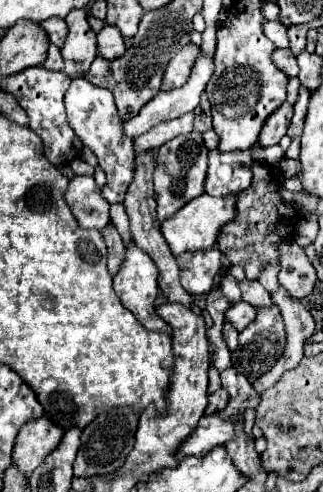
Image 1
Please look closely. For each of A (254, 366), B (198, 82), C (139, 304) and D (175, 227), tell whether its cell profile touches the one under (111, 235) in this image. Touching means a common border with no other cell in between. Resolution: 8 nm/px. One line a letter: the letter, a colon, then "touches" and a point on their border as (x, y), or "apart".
A: apart
B: apart
C: touches (121, 260)
D: apart

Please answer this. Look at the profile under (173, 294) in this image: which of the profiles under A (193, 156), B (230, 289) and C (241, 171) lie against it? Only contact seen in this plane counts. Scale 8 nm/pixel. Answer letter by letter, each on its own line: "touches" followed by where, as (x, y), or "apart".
A: touches (154, 196)
B: apart
C: apart

